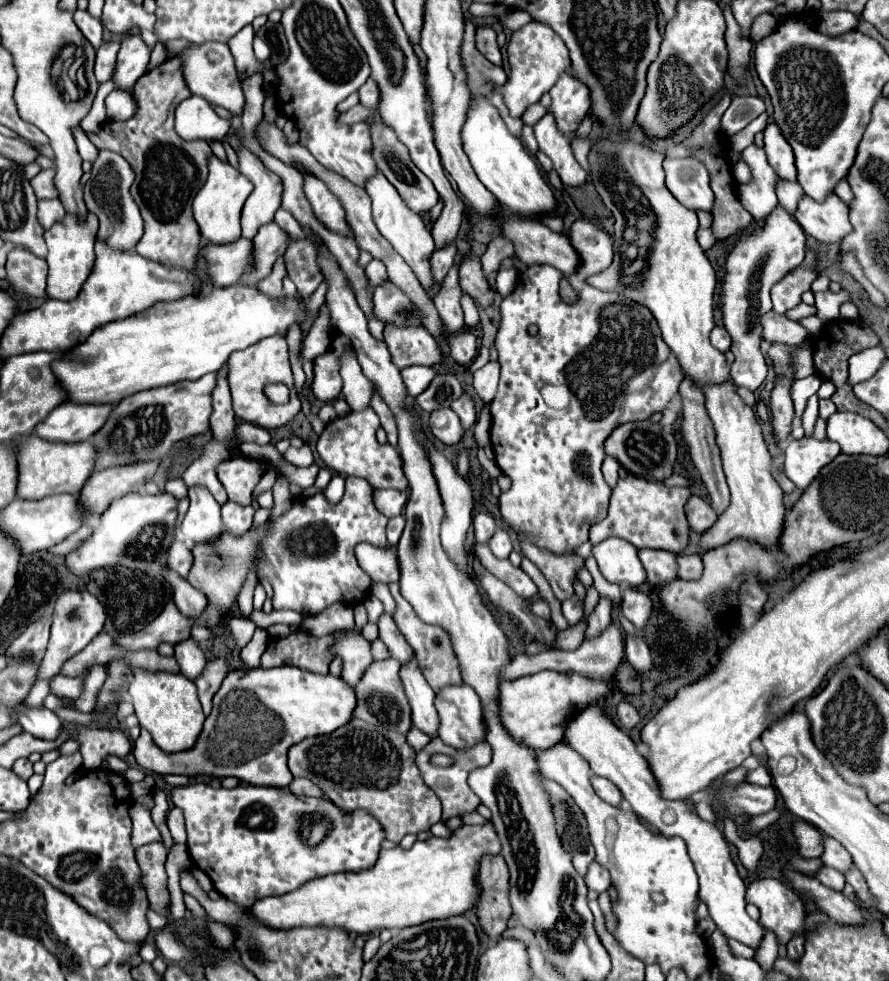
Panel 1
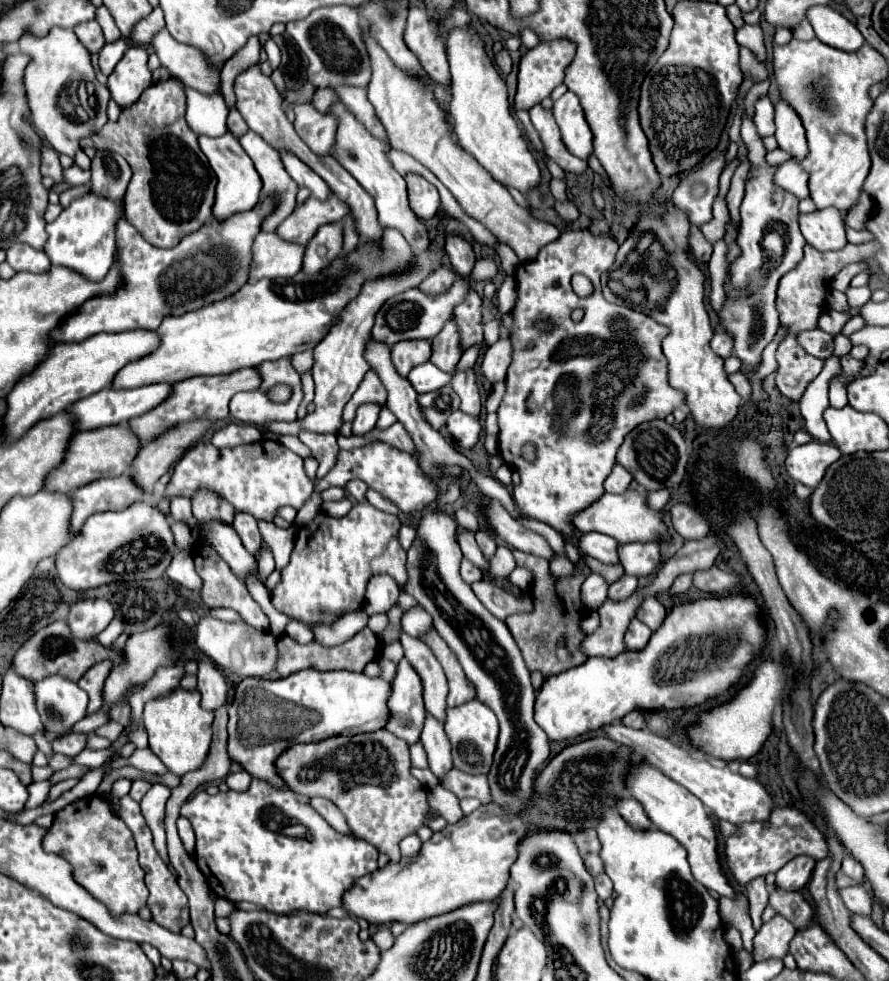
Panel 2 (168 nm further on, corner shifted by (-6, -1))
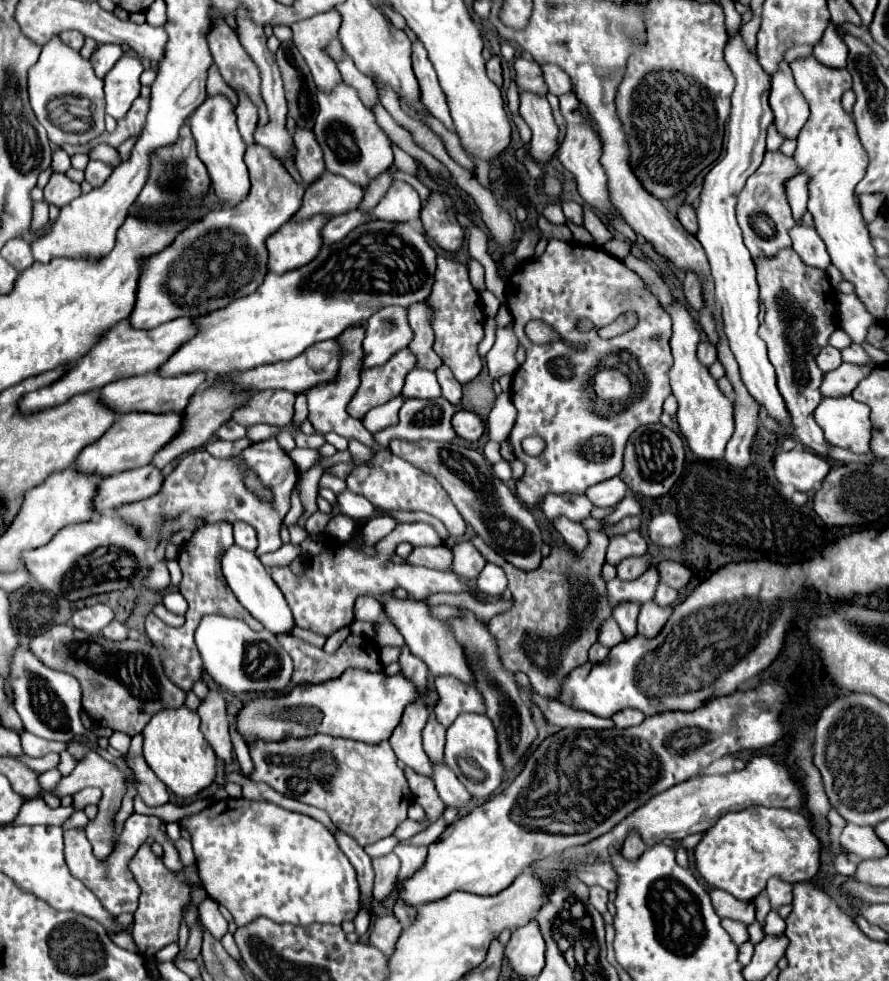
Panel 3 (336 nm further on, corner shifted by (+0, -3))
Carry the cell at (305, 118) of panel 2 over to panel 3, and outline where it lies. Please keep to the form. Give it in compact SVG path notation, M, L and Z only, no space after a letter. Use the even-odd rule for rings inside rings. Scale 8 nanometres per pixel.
M298 130L294 134L294 144L298 150L294 166L300 172L302 182L308 186L312 184L312 180L318 180L324 172L322 150L318 148L318 142L314 140L314 134L310 130Z

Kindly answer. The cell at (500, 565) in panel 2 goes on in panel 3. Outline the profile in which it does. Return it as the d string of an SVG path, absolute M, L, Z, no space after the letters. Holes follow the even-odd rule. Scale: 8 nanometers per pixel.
M486 564L484 570L480 572L476 584L478 584L478 590L484 596L488 596L488 598L500 596L506 590L506 574L504 574L504 570L500 566Z

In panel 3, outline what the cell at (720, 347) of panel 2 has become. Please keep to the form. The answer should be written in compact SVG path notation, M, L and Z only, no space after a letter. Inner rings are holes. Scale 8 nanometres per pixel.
M700 342L698 344L698 360L704 366L712 366L716 362L716 348L710 342Z

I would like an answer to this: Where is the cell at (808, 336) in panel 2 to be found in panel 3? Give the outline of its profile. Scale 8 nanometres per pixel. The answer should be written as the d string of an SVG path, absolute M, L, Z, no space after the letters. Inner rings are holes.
M832 346L822 348L820 354L816 356L816 364L820 366L822 372L832 372L832 370L836 370L836 368L842 364L840 350L836 350L836 348L832 348Z

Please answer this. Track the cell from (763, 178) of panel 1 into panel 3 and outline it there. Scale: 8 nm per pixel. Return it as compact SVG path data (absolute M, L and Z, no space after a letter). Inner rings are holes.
M798 174L786 182L786 194L792 208L792 218L796 224L802 224L802 214L806 212L808 202L808 176Z

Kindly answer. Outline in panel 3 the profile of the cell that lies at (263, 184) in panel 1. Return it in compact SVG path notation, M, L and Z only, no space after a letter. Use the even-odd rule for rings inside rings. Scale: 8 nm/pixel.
M236 92L238 94L238 106L236 106L236 114L238 114L238 130L244 138L246 144L252 144L252 132L258 126L258 112L256 112L256 104L252 104L252 100L248 100L244 96L244 92Z

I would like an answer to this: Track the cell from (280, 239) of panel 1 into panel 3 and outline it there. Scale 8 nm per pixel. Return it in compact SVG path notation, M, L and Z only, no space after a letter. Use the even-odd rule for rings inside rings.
M324 172L320 180L310 184L304 194L304 202L300 212L292 218L292 222L306 220L316 214L344 214L354 208L364 198L364 188L360 184L352 184L350 180L344 180L344 176L336 176L334 172Z

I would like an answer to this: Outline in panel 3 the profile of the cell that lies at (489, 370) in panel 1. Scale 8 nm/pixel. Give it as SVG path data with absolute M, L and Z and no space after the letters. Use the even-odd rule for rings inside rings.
M512 324L496 330L496 344L486 354L486 364L488 364L492 378L500 378L504 374L514 374L514 370L518 368L516 358L514 358L518 346L520 346L520 342L514 334Z

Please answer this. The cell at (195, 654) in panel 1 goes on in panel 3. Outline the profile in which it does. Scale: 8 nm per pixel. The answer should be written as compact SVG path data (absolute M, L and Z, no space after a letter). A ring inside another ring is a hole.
M218 690L208 692L206 700L198 708L198 716L202 720L204 738L208 740L208 744L216 752L216 756L224 764L232 764L236 756L234 756L234 750L232 750L230 734L228 734L228 722L230 720L228 720L228 714L226 714L224 698Z

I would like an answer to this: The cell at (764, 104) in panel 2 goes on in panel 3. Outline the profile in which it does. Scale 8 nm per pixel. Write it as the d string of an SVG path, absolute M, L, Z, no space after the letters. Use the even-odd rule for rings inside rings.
M740 28L738 32L726 42L724 46L724 60L728 62L730 70L734 72L736 76L736 88L732 92L732 112L730 112L730 118L728 118L728 140L726 144L726 154L716 163L714 168L706 174L704 178L704 184L702 184L702 192L700 192L700 206L696 210L696 216L698 216L698 232L696 232L696 238L698 242L702 244L702 248L706 250L706 256L710 260L710 266L712 266L712 278L716 282L716 300L722 308L722 320L724 320L724 334L730 342L730 350L740 366L740 376L742 376L742 382L744 386L748 388L750 396L760 404L760 408L764 408L768 412L768 416L772 416L778 424L782 426L792 426L790 422L790 414L786 410L786 404L784 404L784 398L780 396L778 388L776 388L776 374L774 374L774 368L766 356L766 344L764 340L758 336L758 282L756 282L756 270L754 270L754 262L750 258L750 252L748 248L744 246L742 242L742 232L740 232L740 226L736 222L736 216L734 216L734 206L736 206L736 198L740 194L740 190L744 188L744 182L748 180L750 174L754 174L758 170L758 166L762 164L764 160L764 152L766 152L766 128L774 122L774 116L772 116L772 108L768 104L768 96L770 96L770 76L760 68L758 60L756 60L756 54L744 44L744 38L740 34Z

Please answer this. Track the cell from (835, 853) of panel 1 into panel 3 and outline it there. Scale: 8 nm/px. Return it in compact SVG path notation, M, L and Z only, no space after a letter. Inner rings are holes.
M766 806L746 808L744 812L722 816L716 826L704 832L694 848L694 866L710 886L750 902L766 888L772 876L788 884L814 878L820 870L820 840L816 840L812 832L812 822L796 810Z

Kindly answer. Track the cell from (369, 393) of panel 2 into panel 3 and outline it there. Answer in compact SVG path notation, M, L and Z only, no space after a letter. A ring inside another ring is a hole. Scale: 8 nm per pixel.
M408 348L394 354L384 366L368 368L360 373L360 386L352 400L348 402L346 412L352 418L362 420L368 410L386 404L388 400L400 396L406 374L416 366L416 358Z

